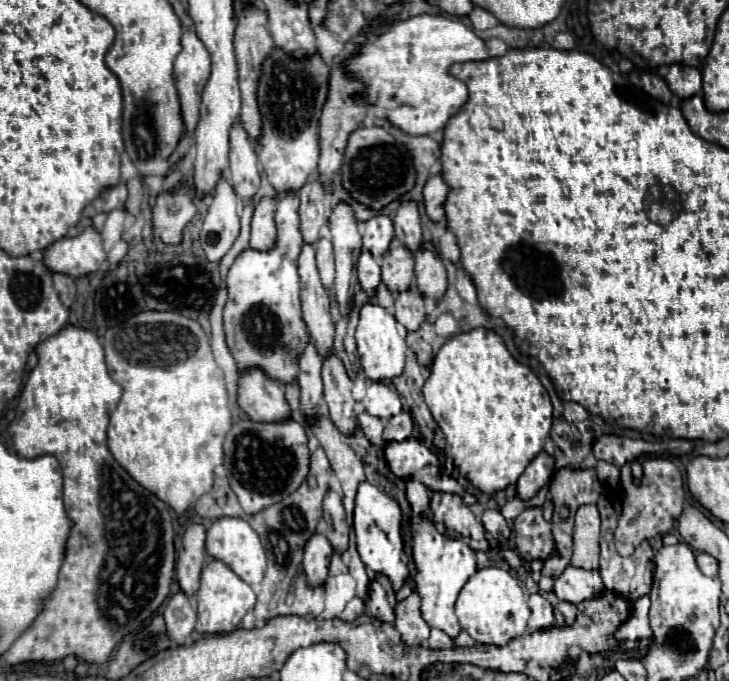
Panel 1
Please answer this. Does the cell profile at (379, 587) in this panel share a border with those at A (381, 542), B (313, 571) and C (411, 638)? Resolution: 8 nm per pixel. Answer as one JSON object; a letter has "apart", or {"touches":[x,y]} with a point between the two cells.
{"A":{"touches":[388,579]},"B":"apart","C":{"touches":[394,613]}}

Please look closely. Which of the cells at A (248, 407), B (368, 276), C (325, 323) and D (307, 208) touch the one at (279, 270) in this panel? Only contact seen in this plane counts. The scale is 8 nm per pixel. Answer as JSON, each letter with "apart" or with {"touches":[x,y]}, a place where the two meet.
{"A":{"touches":[265,375]},"B":"apart","C":{"touches":[300,295]},"D":{"touches":[299,218]}}

